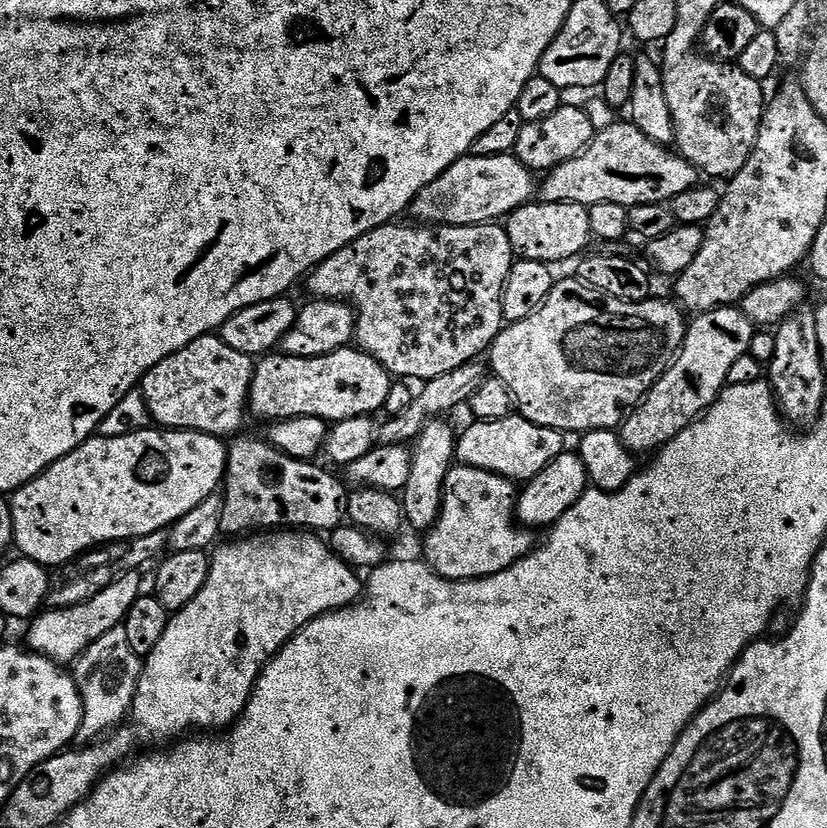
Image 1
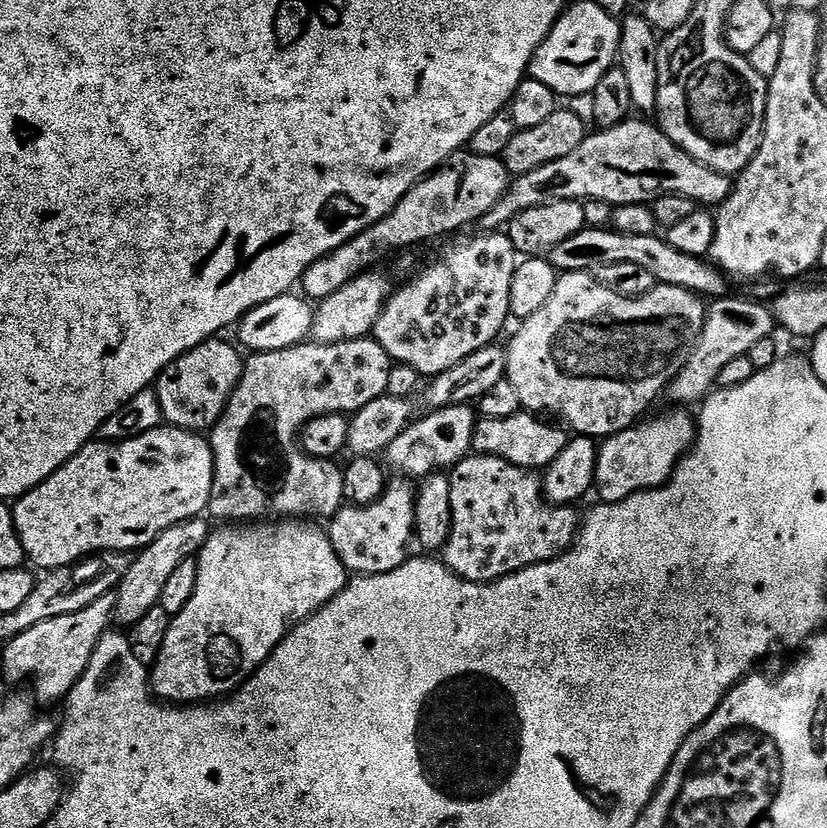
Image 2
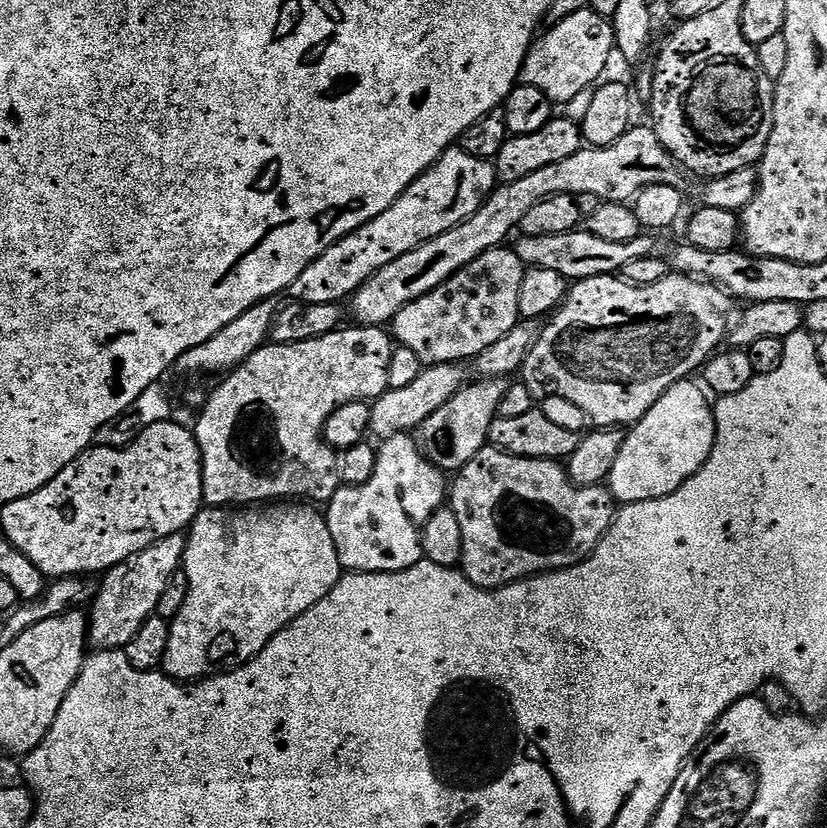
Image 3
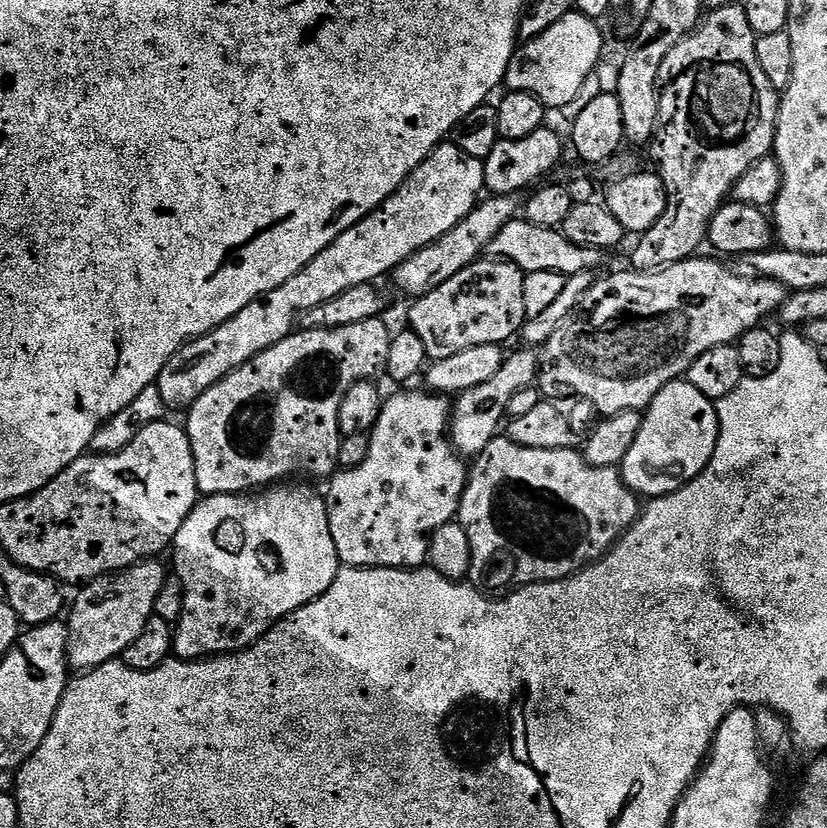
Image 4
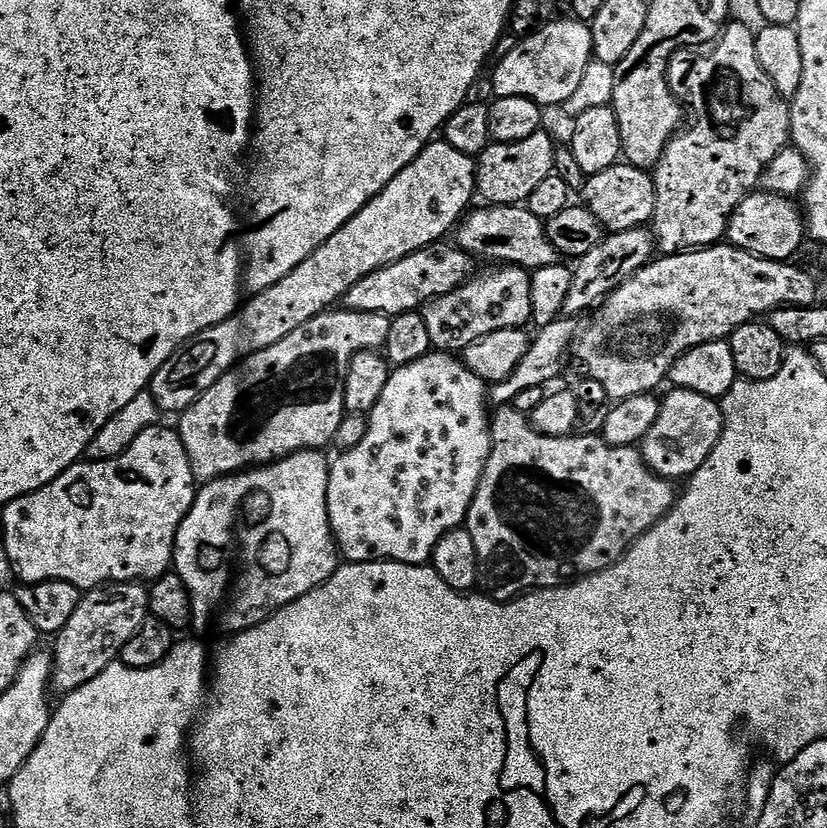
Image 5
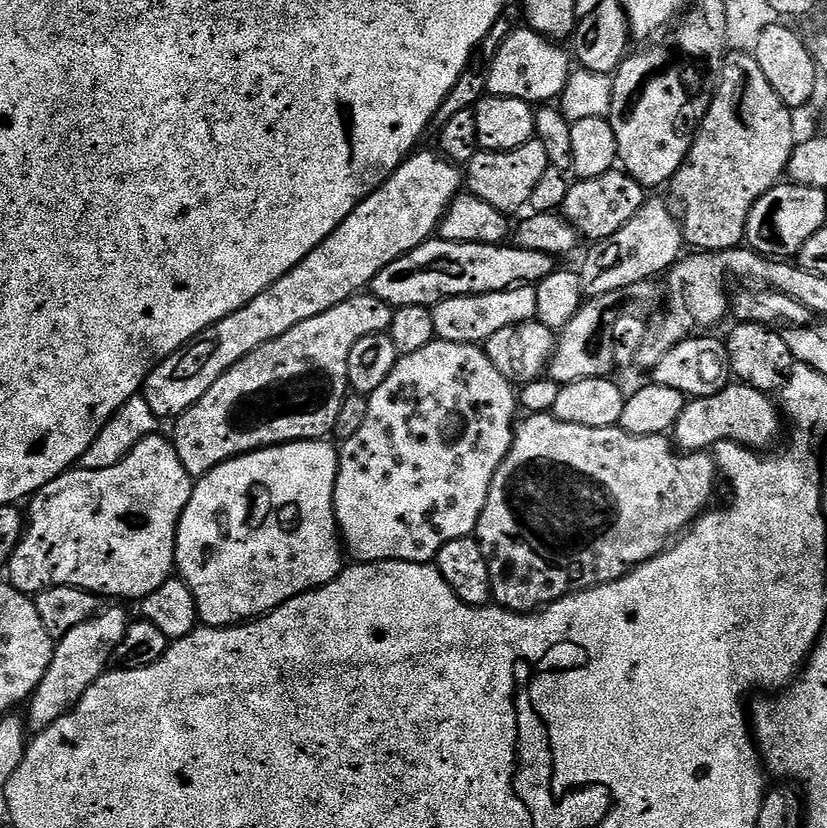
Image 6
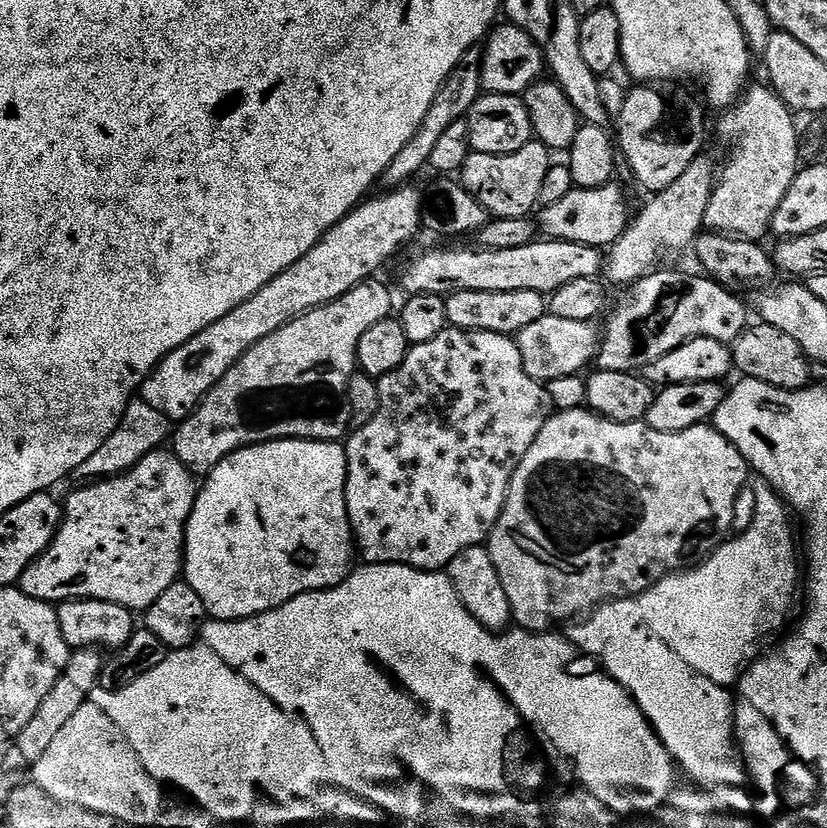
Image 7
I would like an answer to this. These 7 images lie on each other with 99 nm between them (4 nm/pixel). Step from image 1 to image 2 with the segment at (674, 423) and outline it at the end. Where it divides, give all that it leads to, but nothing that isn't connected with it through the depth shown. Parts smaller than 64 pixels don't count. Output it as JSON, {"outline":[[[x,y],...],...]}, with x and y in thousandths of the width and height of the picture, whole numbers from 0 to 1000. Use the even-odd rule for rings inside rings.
{"outline":[[[881,355],[874,360],[866,360],[855,368],[851,379],[851,397],[830,437],[830,442],[817,453],[817,458],[808,465],[805,478],[814,483],[814,489],[832,490],[827,488],[845,489],[867,467],[866,458],[868,452],[873,452],[873,446],[881,437],[888,437],[888,432],[903,430],[907,418],[912,413],[921,413],[935,405],[933,400],[940,400],[941,393],[937,382],[933,380],[933,373],[927,366],[920,365],[913,360],[906,362],[889,362],[889,356]]]}

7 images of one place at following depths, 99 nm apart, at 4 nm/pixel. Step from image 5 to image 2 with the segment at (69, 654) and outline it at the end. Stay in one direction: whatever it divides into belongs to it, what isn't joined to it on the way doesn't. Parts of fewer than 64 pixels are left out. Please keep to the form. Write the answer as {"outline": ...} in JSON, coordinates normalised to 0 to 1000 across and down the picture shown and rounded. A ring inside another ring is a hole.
{"outline":[[[247,626],[215,630],[206,635],[206,640],[196,640],[196,645],[186,650],[186,655],[181,655],[163,668],[157,688],[152,688],[148,703],[140,709],[138,749],[141,755],[158,756],[162,751],[167,751],[167,746],[172,746],[172,742],[177,742],[177,737],[192,731],[196,711],[201,708],[206,693],[210,693],[212,686],[220,679],[233,675],[249,655],[254,641],[254,633],[250,632],[253,633],[253,629]]]}

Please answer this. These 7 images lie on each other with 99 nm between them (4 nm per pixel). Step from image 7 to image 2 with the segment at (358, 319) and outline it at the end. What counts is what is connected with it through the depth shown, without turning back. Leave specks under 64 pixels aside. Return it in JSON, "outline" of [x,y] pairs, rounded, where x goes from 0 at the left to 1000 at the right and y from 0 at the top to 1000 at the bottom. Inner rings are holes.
{"outline":[[[452,408],[438,411],[424,411],[423,413],[409,413],[407,415],[385,415],[369,413],[358,415],[354,420],[346,423],[331,423],[330,425],[311,425],[301,429],[295,437],[295,450],[282,471],[266,507],[254,519],[254,535],[256,539],[256,552],[259,553],[259,582],[256,583],[256,600],[249,615],[250,622],[261,630],[310,630],[316,626],[387,626],[393,623],[400,626],[411,617],[417,607],[416,603],[416,572],[410,559],[400,556],[386,556],[378,551],[371,551],[368,542],[363,540],[363,518],[374,512],[380,505],[394,501],[395,498],[415,498],[429,500],[438,490],[452,486],[458,478],[469,472],[469,458],[475,441],[474,434],[462,423],[462,418]]]}

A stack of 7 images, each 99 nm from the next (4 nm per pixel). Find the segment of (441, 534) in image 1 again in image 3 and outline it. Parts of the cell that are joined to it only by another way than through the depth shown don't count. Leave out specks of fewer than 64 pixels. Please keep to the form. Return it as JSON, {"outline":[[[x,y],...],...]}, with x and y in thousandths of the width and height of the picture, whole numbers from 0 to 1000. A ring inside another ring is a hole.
{"outline":[[[586,539],[582,546],[573,548],[573,553],[568,553],[568,558],[563,558],[563,563],[559,563],[556,569],[550,571],[544,585],[544,612],[549,616],[549,621],[554,621],[554,635],[559,640],[559,674],[554,682],[555,690],[560,691],[561,697],[573,708],[591,713],[608,710],[611,705],[622,705],[625,700],[636,700],[640,696],[652,696],[654,691],[674,691],[677,686],[692,686],[695,681],[700,681],[723,659],[723,655],[740,634],[747,617],[740,595],[734,588],[724,585],[698,588],[687,579],[687,568],[681,559],[618,551],[617,547],[594,539]]]}

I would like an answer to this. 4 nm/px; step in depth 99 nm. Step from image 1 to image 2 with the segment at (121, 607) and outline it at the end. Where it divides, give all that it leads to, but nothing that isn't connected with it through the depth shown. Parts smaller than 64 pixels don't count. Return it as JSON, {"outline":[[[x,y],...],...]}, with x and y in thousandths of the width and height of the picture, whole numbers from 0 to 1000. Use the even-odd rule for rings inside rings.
{"outline":[[[129,715],[119,727],[109,727],[104,737],[46,751],[46,756],[31,761],[31,766],[22,766],[22,771],[4,779],[6,819],[19,826],[40,821],[37,835],[50,851],[76,847],[94,819],[99,819],[109,795],[120,784],[121,773],[137,757],[139,742],[140,717]]]}

